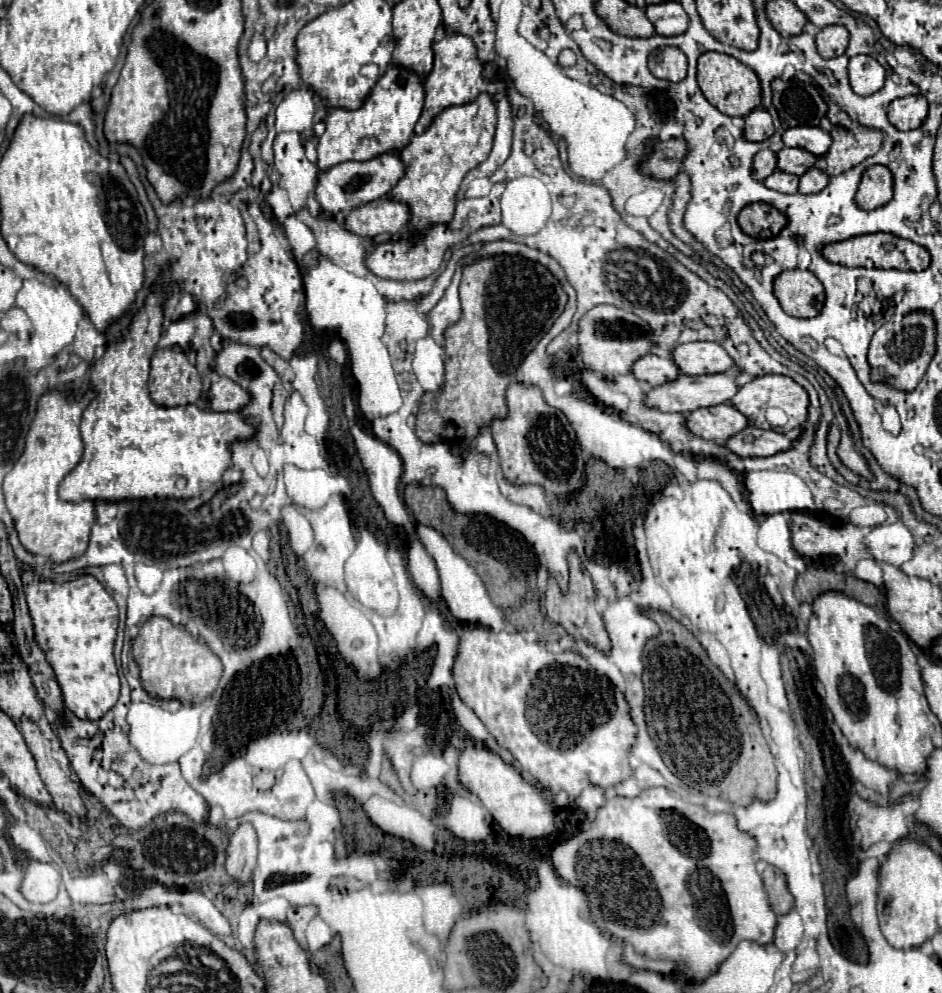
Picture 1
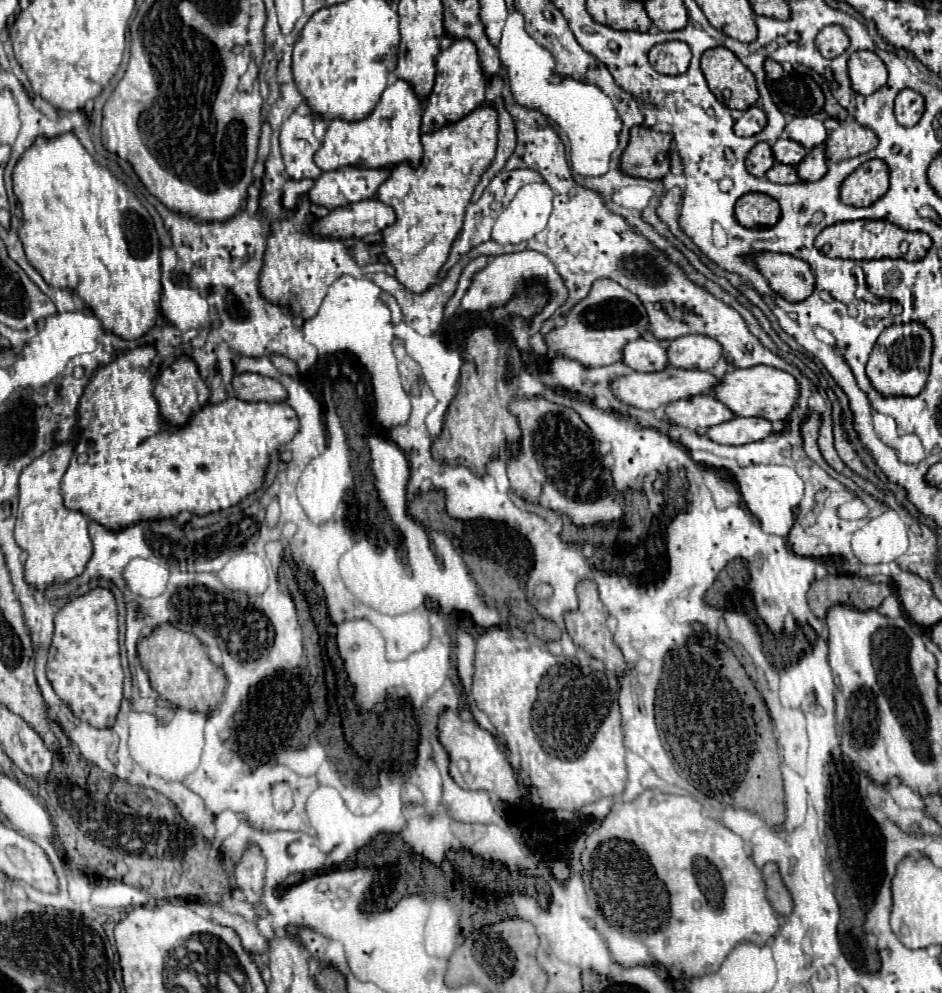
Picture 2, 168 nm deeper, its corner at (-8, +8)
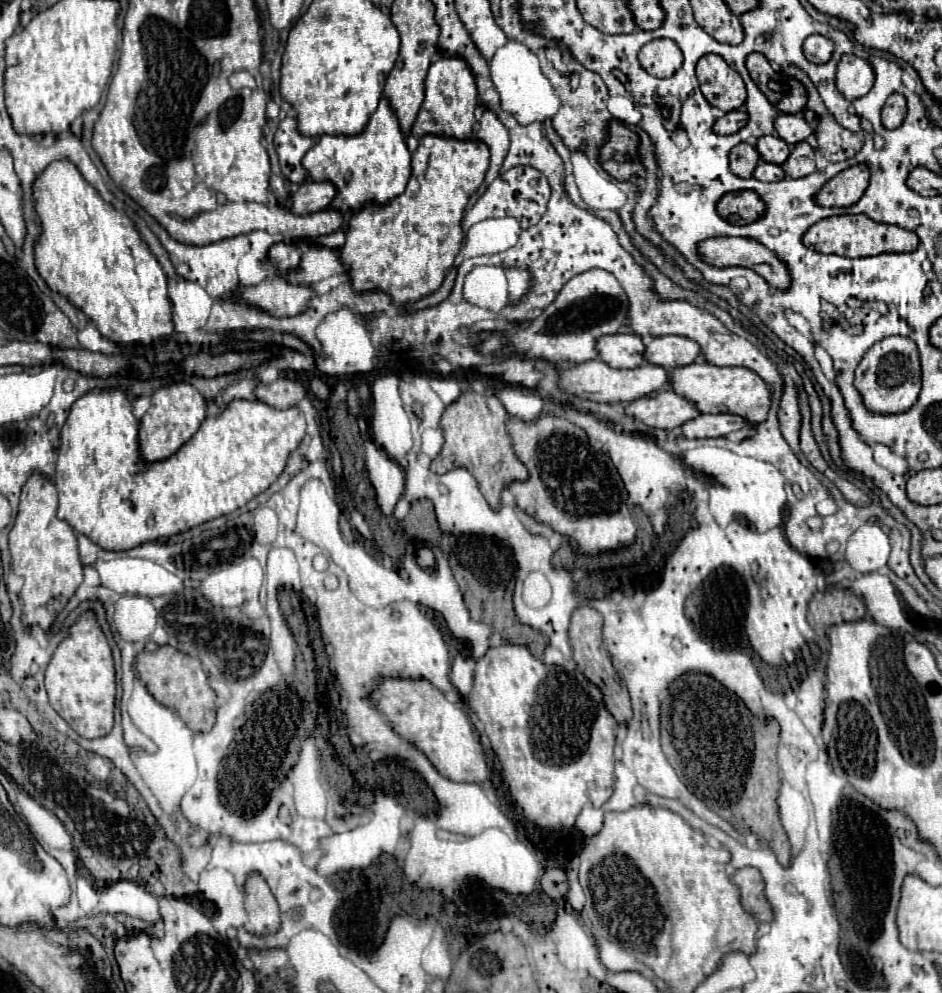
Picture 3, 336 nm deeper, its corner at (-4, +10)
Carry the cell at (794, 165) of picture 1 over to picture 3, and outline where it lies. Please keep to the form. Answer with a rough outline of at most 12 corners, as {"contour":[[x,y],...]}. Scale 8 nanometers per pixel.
{"contour":[[762,136],[756,144],[764,162],[784,164],[790,146],[778,136]]}

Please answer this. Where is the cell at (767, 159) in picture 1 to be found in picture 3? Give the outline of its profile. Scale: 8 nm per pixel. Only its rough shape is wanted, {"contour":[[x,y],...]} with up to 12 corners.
{"contour":[[746,142],[730,152],[730,168],[740,178],[752,178],[760,160]]}

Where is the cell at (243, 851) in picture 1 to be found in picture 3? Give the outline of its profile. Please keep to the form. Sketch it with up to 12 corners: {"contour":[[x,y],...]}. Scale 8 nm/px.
{"contour":[[250,874],[244,906],[252,934],[270,934],[280,912],[266,880]]}

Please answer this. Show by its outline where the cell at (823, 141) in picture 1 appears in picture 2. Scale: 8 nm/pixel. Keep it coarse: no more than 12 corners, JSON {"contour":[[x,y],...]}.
{"contour":[[813,116],[792,118],[786,136],[806,150],[824,144],[828,132]]}

